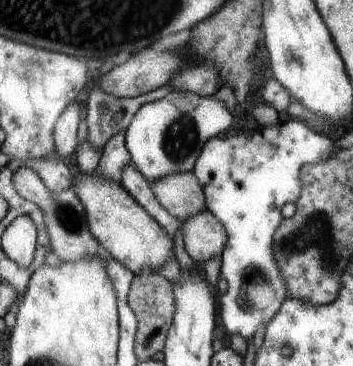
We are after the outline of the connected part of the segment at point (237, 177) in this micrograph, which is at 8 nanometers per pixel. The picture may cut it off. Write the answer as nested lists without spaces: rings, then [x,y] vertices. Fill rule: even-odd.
[[[291,117],[284,122],[278,120],[276,123],[269,126],[258,127],[250,139],[243,137],[242,134],[240,136],[231,136],[227,139],[223,139],[223,137],[217,136],[212,137],[204,145],[202,155],[199,156],[199,159],[196,161],[196,166],[193,169],[193,171],[197,174],[199,181],[202,183],[202,186],[204,187],[204,192],[207,196],[206,202],[208,209],[211,210],[223,222],[223,225],[226,227],[228,233],[228,242],[226,248],[224,249],[224,254],[221,257],[220,269],[221,274],[226,279],[228,288],[223,295],[219,295],[218,297],[219,315],[227,331],[230,334],[236,333],[237,335],[240,335],[245,339],[245,341],[247,339],[253,339],[253,337],[257,335],[257,331],[260,331],[259,329],[261,329],[261,327],[264,328],[264,331],[267,331],[268,325],[271,323],[271,321],[274,320],[274,317],[278,315],[282,305],[286,303],[286,299],[289,297],[286,275],[282,272],[282,269],[278,264],[278,259],[276,258],[274,235],[284,220],[283,215],[281,215],[281,209],[283,209],[283,205],[287,205],[287,203],[291,202],[296,204],[297,201],[299,201],[302,187],[300,169],[303,164],[318,164],[324,162],[336,151],[336,143],[333,140],[324,134],[317,133],[317,131],[309,129],[309,126],[305,121],[301,121],[299,118],[293,118],[295,117]]]

